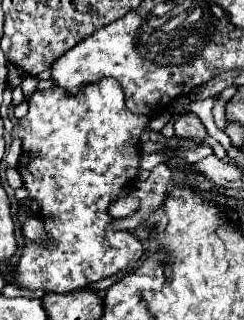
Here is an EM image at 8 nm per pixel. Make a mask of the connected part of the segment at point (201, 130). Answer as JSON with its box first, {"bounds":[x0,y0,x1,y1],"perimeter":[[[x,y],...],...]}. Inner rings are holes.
{"bounds":[173,114,207,140],"perimeter":[[[195,114],[181,116],[173,126],[175,126],[175,134],[181,138],[193,138],[193,140],[205,140],[207,138],[207,130]]]}

